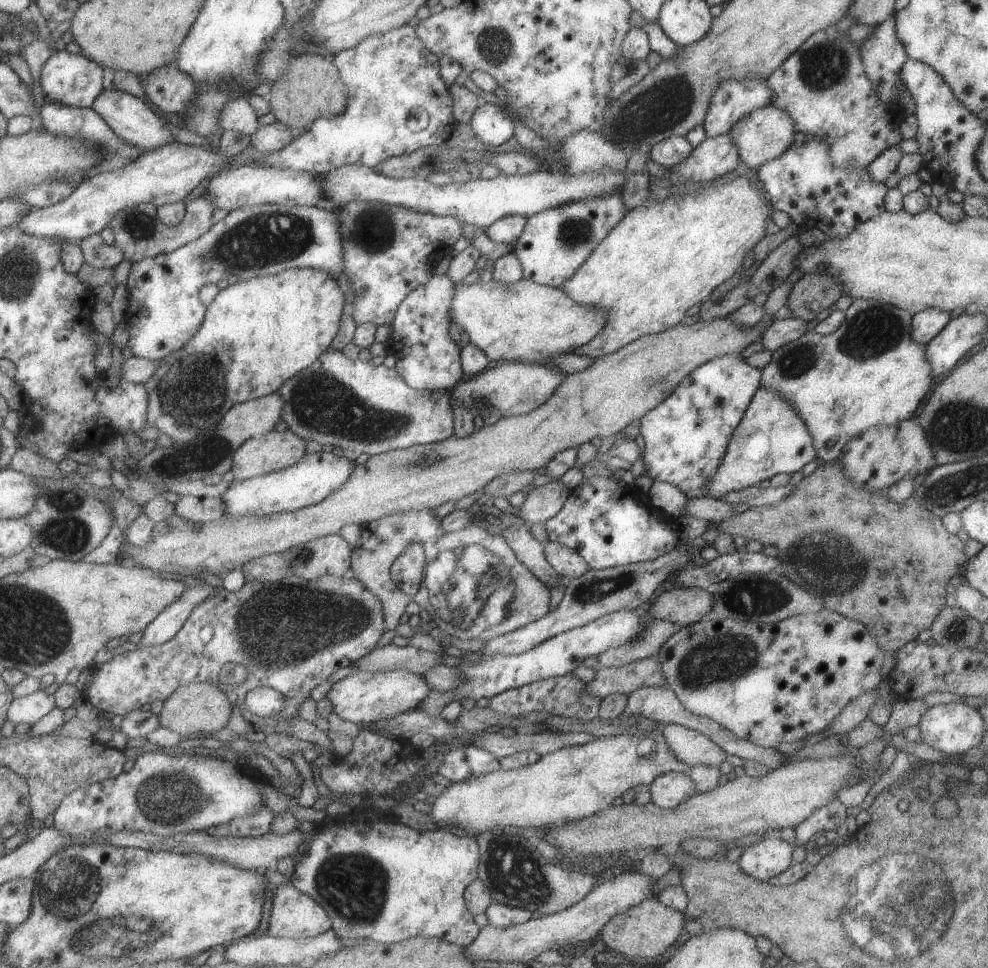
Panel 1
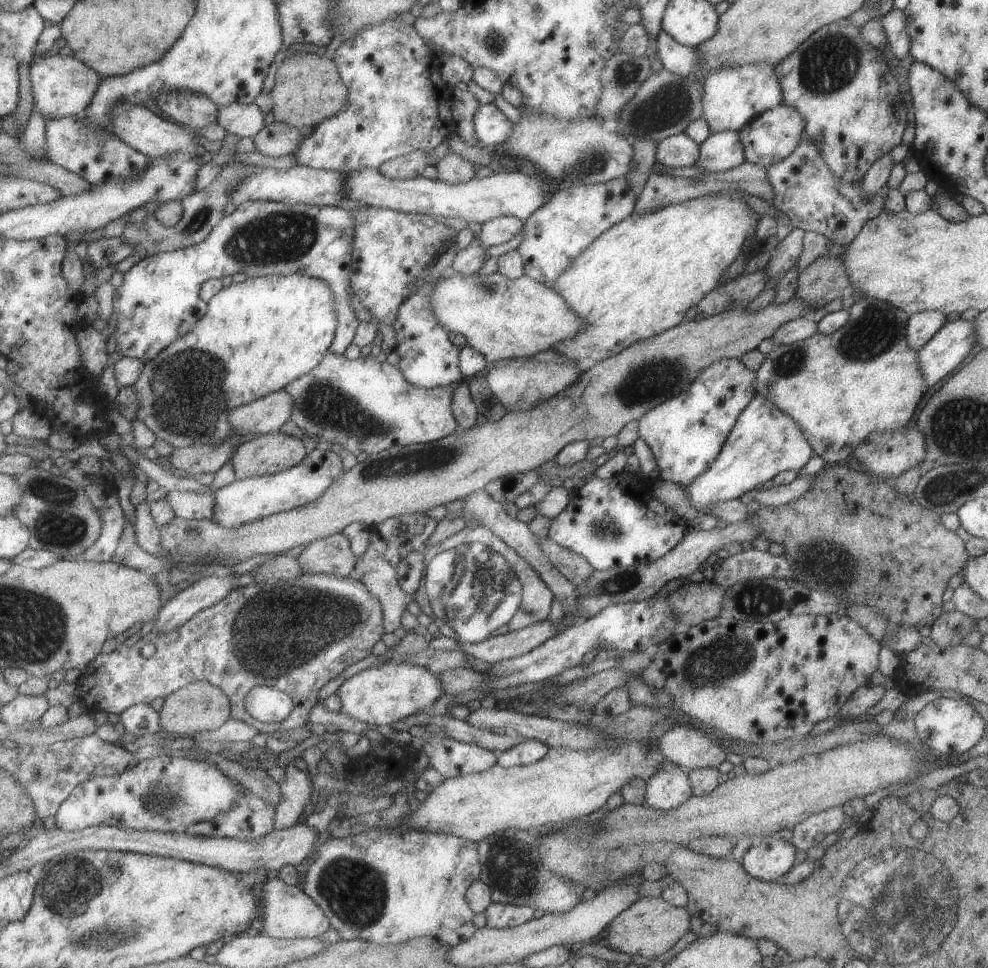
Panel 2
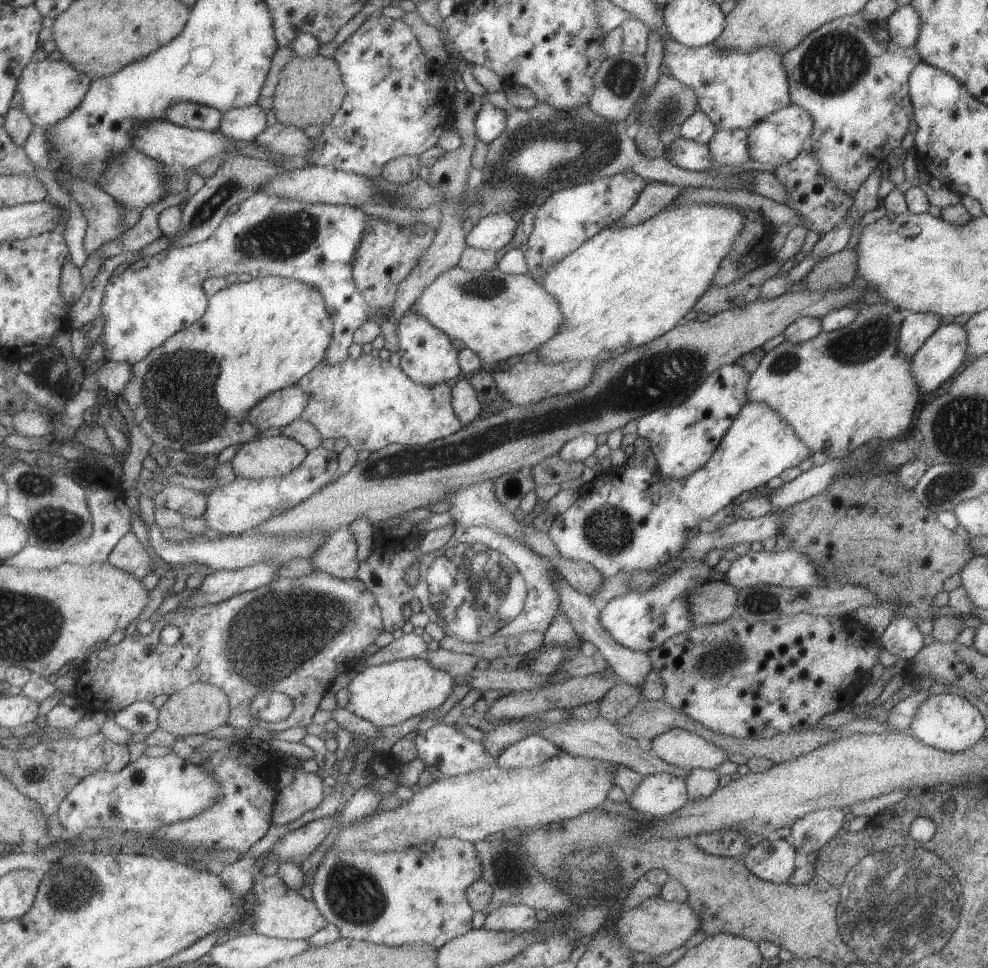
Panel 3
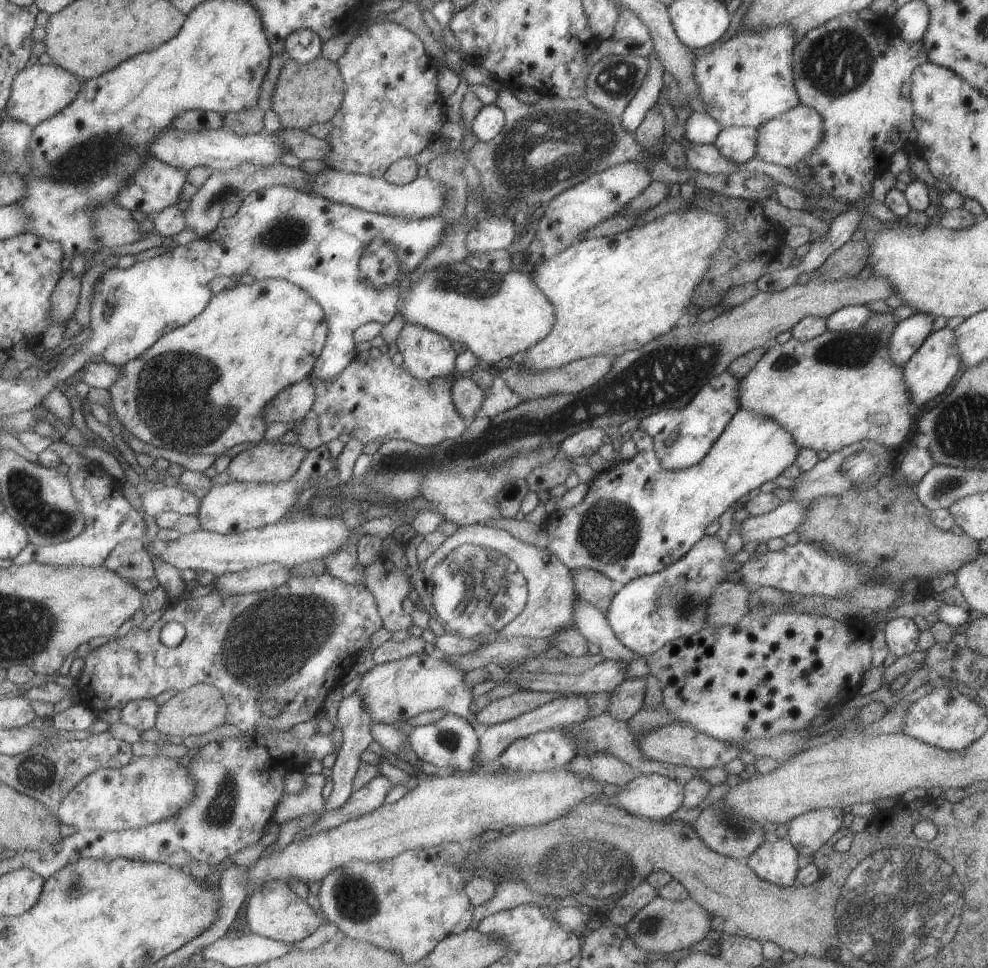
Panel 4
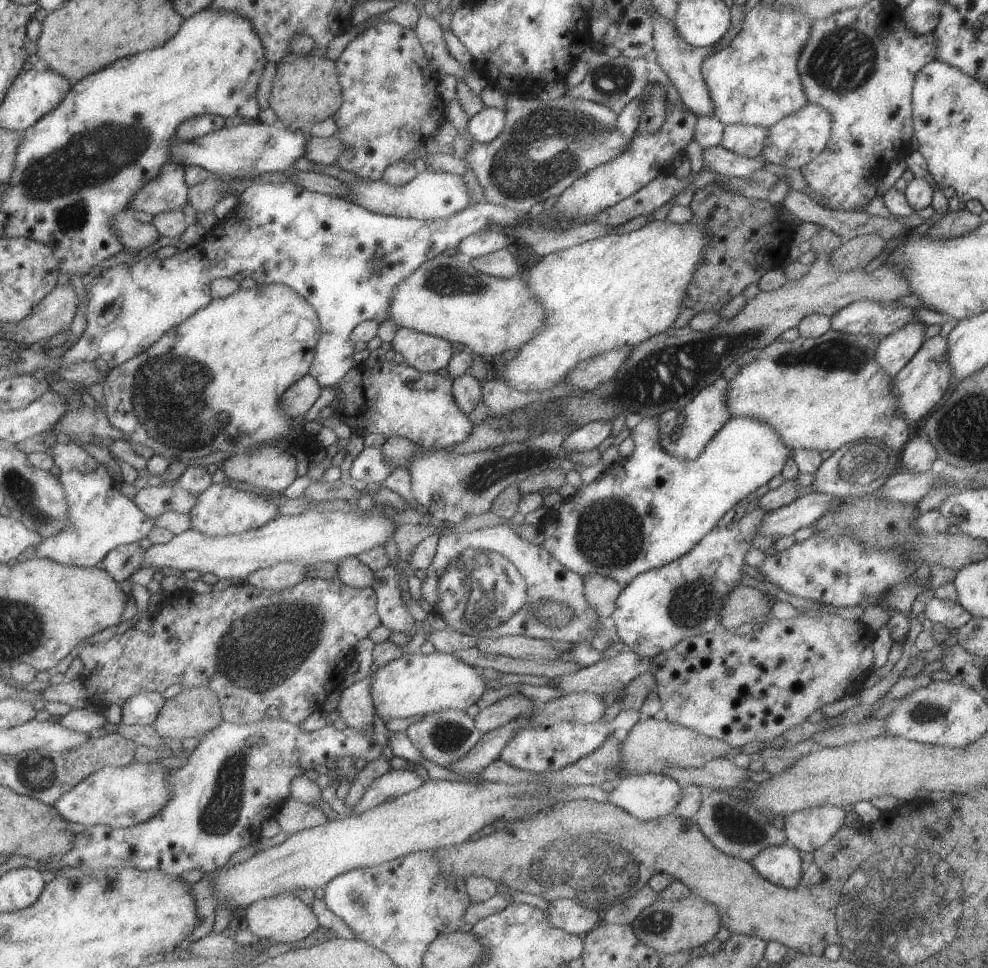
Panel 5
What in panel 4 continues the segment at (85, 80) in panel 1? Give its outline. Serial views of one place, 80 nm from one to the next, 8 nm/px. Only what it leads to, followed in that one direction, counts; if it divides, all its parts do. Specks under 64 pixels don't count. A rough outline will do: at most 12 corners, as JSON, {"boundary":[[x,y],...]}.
{"boundary":[[53,62],[15,78],[3,115],[35,128],[65,110],[84,82]]}

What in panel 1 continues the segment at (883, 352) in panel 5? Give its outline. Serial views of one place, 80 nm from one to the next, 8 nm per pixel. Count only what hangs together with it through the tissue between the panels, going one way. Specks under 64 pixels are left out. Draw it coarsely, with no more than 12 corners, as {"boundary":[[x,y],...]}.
{"boundary":[[946,310],[916,312],[911,342],[925,345],[950,321]]}

